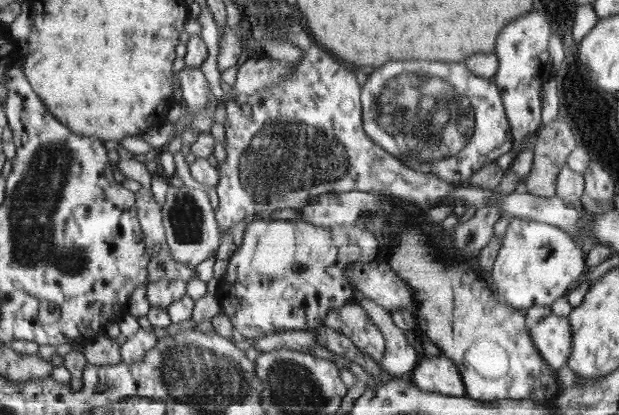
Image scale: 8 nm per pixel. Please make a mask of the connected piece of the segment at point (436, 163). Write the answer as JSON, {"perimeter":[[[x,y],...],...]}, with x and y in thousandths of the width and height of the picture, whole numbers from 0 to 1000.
{"perimeter":[[[638,145],[593,171],[586,210],[591,323],[664,407],[753,443],[761,419],[829,357],[811,219],[796,188],[771,183],[750,147]]]}

